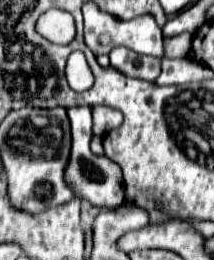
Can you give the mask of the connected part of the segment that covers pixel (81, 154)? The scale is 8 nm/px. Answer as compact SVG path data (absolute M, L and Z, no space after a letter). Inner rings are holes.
M70 107L68 117L72 123L72 149L70 149L70 163L66 165L66 185L74 191L74 197L84 199L96 207L122 205L122 201L124 201L122 169L116 163L112 163L108 157L100 157L90 151L92 109L90 107Z

